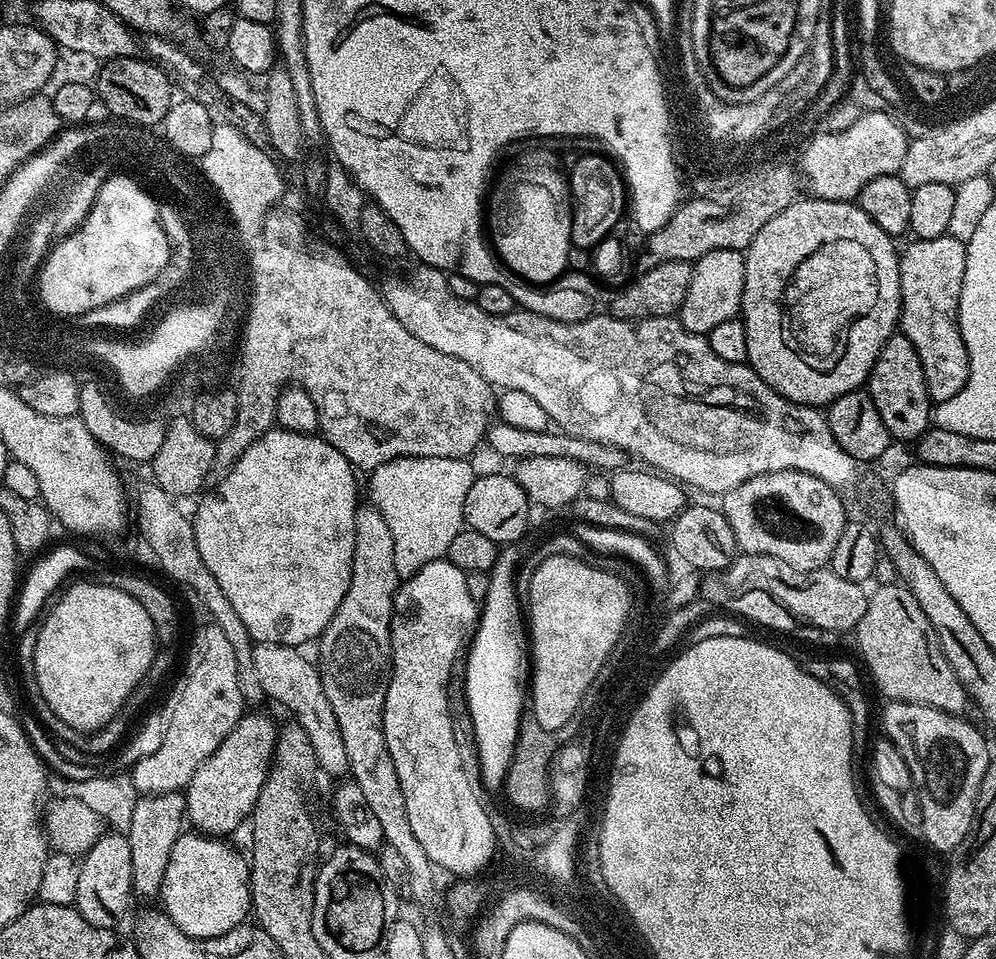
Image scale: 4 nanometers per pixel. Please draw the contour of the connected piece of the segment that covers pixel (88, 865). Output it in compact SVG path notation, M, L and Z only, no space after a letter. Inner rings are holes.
M116 832L102 834L94 842L89 852L84 853L78 870L78 894L74 907L95 928L105 928L120 932L134 920L132 912L132 863L130 862L130 842L127 835Z

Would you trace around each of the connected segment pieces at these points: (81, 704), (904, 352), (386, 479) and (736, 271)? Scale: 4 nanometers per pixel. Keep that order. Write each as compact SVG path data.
M72 582L59 598L47 609L41 623L33 658L36 682L50 709L62 721L76 729L96 732L127 705L131 692L150 670L158 649L154 622L130 594L107 582Z
M893 334L882 346L878 358L872 367L872 373L866 381L868 397L878 406L878 414L882 414L882 422L886 422L886 430L897 441L915 442L930 427L930 401L924 385L922 362L918 358L918 350L903 334Z
M398 458L371 469L371 503L386 518L390 534L394 534L394 562L401 577L407 578L423 564L443 560L450 550L450 542L465 528L464 503L470 486L476 481L477 469L472 469L471 459L465 458Z
M714 250L691 265L689 289L678 311L679 322L686 331L706 334L721 322L735 320L741 315L744 258L745 253L741 250Z

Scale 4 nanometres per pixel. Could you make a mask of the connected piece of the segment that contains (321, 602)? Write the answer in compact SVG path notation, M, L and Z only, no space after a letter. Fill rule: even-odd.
M273 426L266 435L260 436L240 455L236 465L213 487L216 488L213 492L205 491L199 497L199 500L201 499L200 505L196 508L196 514L194 513L191 517L198 551L202 554L202 560L206 562L207 569L211 574L214 574L218 585L222 586L223 593L237 610L239 618L242 618L242 622L248 627L253 641L262 644L304 646L307 640L315 641L334 618L334 614L350 586L350 578L352 577L354 518L358 507L355 475L357 476L357 473L350 461L323 436L306 432L291 432L285 428Z

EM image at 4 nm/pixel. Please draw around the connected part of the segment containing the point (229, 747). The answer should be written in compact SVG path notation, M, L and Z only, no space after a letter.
M252 710L241 716L239 722L226 734L226 738L198 766L194 778L188 783L186 789L186 820L195 831L217 838L231 837L231 832L239 826L240 823L247 821L252 814L252 808L258 802L258 794L264 789L264 783L268 777L268 769L272 767L272 761L276 754L276 733L278 724L275 724L268 716L259 716L259 711Z

